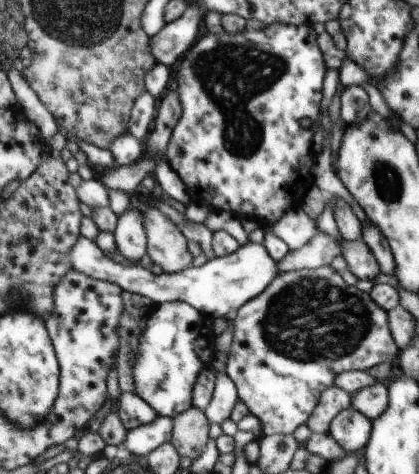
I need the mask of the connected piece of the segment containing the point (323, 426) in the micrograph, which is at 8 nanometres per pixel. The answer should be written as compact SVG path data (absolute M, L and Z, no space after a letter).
M333 385L322 391L306 425L313 434L325 434L335 420L335 416L352 407L352 396L342 388Z

